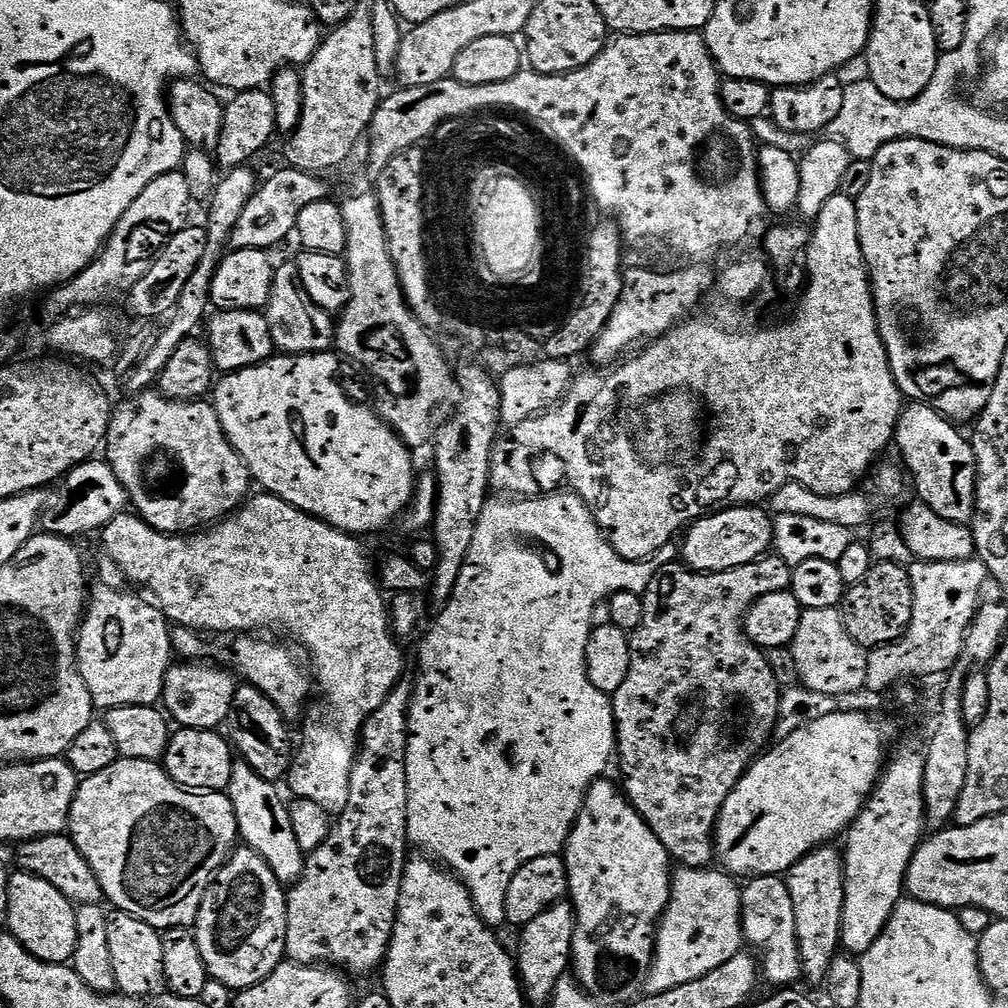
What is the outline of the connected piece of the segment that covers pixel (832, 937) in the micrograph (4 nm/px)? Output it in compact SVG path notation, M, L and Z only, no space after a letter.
M835 847L816 848L806 854L792 868L786 879L790 902L794 902L794 926L800 951L800 970L803 979L823 985L828 978L830 962L841 951L842 906L846 898L844 889L844 858Z

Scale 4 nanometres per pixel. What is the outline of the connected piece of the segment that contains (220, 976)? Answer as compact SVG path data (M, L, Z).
M240 846L228 857L228 861L216 872L211 886L206 890L206 898L202 898L202 906L198 910L198 918L194 925L198 950L202 954L202 962L206 962L206 970L211 979L217 980L233 990L243 990L262 982L279 964L286 960L286 914L288 898L285 885L266 866L259 854L247 846Z

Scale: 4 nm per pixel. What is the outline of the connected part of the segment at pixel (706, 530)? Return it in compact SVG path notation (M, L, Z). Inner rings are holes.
M728 506L701 516L683 533L683 563L693 572L725 572L769 555L773 547L774 520L762 509L760 506Z

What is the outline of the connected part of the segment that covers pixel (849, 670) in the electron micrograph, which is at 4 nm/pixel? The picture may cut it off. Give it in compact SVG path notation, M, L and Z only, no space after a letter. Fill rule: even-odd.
M804 609L798 631L790 645L791 652L799 678L797 681L802 687L837 698L865 689L868 652L850 638L845 629L843 613L839 609Z

